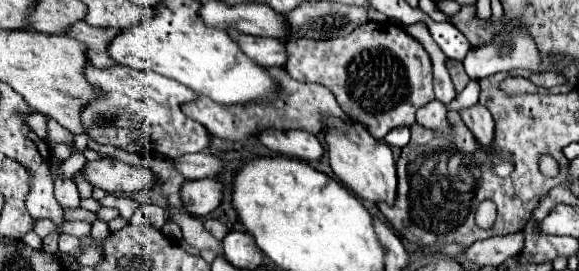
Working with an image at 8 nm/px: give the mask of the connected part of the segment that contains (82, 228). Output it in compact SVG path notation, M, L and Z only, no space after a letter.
M77 220L77 222L65 222L59 232L82 238L89 234L89 230L91 230L91 224L89 224L89 222L79 222L79 220Z

